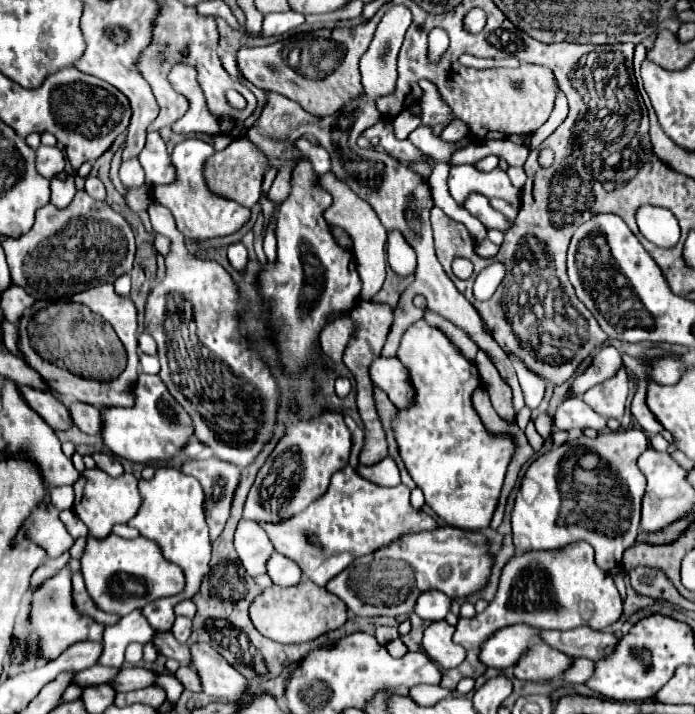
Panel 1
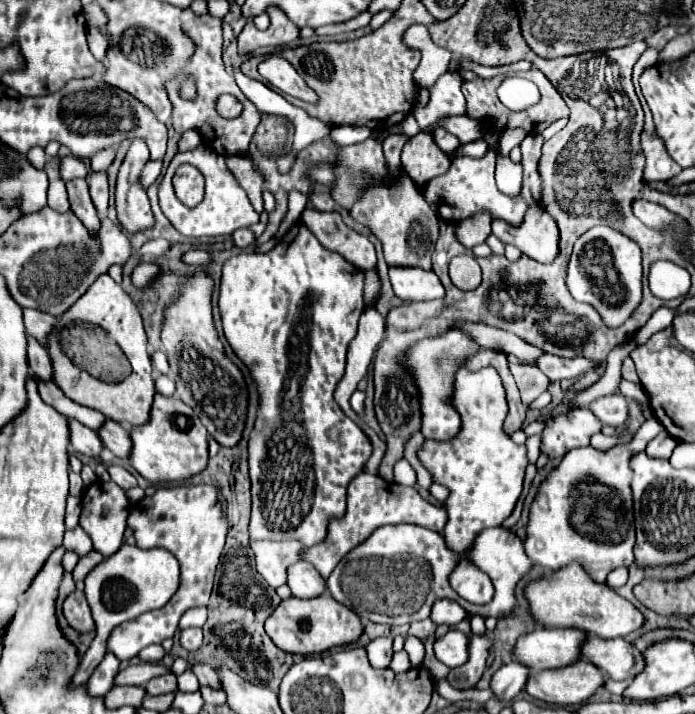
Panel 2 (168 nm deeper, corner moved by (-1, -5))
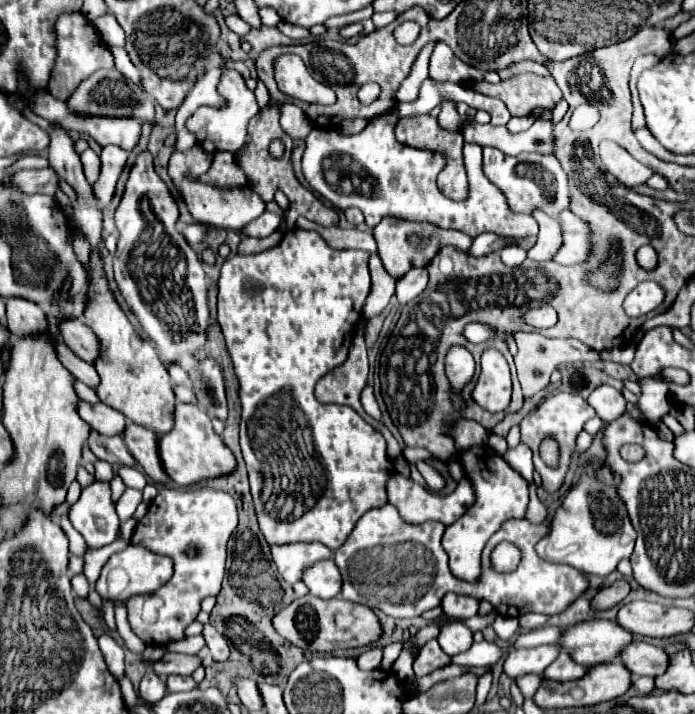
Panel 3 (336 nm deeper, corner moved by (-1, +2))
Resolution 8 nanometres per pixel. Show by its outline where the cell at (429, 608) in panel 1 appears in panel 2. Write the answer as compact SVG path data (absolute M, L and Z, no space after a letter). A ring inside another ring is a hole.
M440 599L432 605L432 613L430 613L430 619L436 623L436 625L442 625L442 623L448 623L448 625L456 625L460 623L462 619L466 617L466 611L452 599Z

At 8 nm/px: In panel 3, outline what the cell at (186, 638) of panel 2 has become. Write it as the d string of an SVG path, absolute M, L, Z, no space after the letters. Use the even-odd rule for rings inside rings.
M206 624L204 626L204 638L206 638L208 648L212 650L214 662L226 662L228 660L228 654L230 654L230 646L228 646L226 638L220 636L212 624Z

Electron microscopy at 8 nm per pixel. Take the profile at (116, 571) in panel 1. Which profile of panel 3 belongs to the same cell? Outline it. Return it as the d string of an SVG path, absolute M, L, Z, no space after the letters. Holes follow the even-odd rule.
M130 544L126 550L116 552L114 556L110 556L110 560L104 564L102 574L100 574L98 582L96 582L96 592L100 592L102 598L110 598L112 602L128 600L134 594L154 592L154 588L162 586L166 582L166 578L170 578L170 572L172 572L172 560L168 556L158 556L158 554L152 554L146 548L138 548L138 546ZM112 570L122 572L122 580L118 584L108 584L108 578L110 578Z

